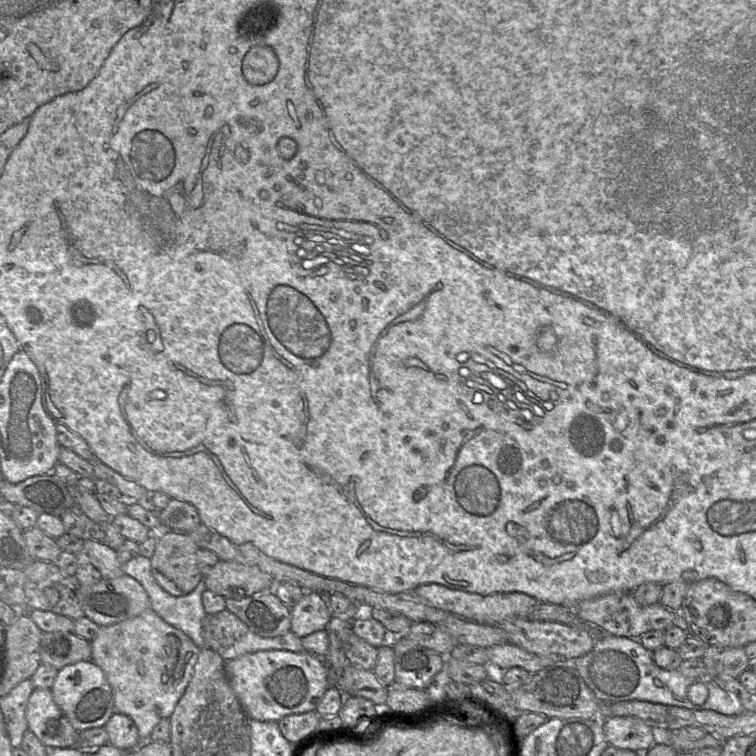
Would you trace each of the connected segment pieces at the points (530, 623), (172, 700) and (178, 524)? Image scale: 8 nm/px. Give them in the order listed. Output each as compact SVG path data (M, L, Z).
M437 583L417 586L414 593L426 599L430 604L463 619L480 624L499 626L508 636L508 642L524 650L539 655L559 655L567 660L574 660L590 652L596 639L585 629L555 621L530 620L529 610L538 602L534 597L523 592L502 592L480 595L461 590L450 589Z
M152 608L142 612L140 615L133 618L121 621L119 623L100 626L96 637L91 641L92 655L91 660L98 665L104 672L108 683L112 689L112 697L114 702L114 713L124 714L130 717L138 728L139 737L142 742L150 741L150 735L154 727L163 719L169 719L175 710L175 707L181 697L183 696L189 682L192 679L194 672L194 665L198 660L201 649L194 644L194 642L181 630L165 622Z
M171 498L167 506L158 512L165 530L187 533L201 524L197 509L190 503Z

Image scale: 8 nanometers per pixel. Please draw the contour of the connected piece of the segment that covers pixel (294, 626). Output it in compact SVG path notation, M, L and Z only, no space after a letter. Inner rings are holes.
M305 591L303 598L291 608L290 612L290 631L299 638L324 630L332 617L326 594L315 591Z

